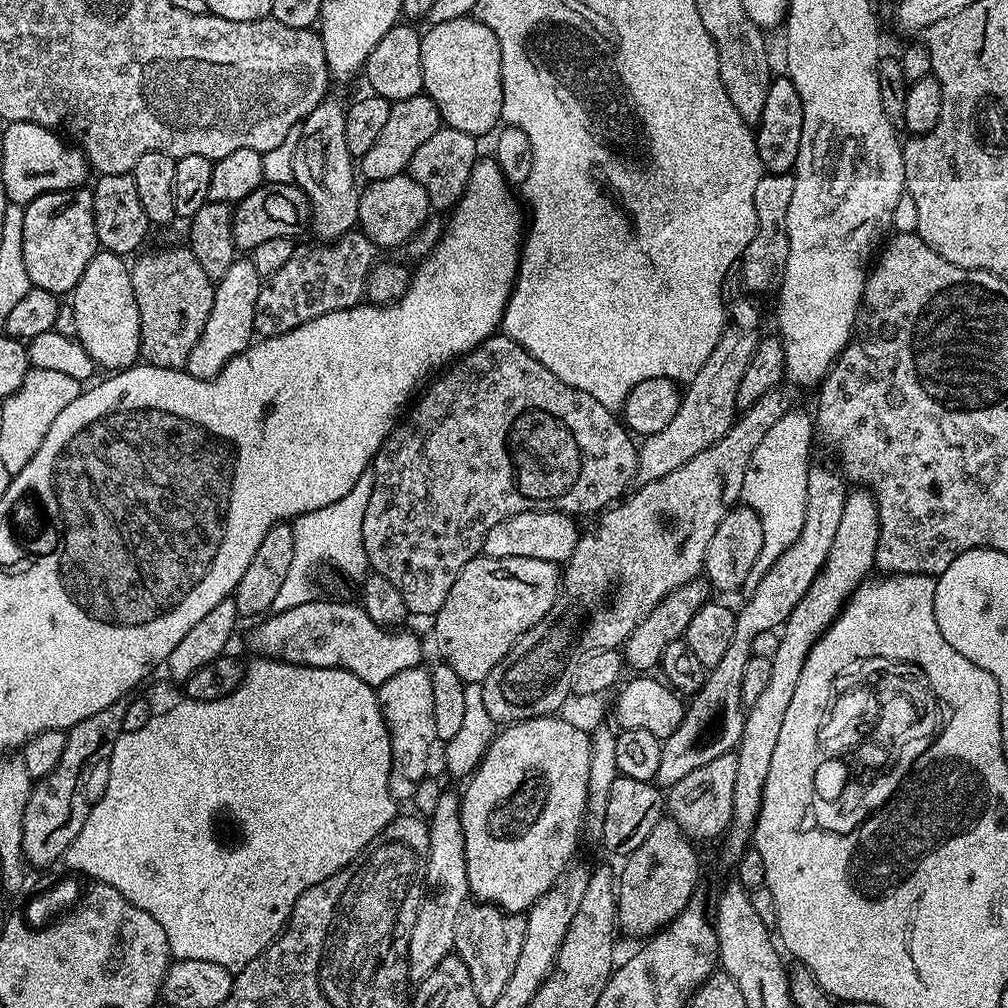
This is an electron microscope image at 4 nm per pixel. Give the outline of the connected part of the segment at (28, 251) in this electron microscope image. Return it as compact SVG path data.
M81 186L47 192L23 207L22 253L26 274L30 274L33 288L50 290L63 297L76 287L86 266L90 266L90 258L94 258L100 248L94 226L92 188Z

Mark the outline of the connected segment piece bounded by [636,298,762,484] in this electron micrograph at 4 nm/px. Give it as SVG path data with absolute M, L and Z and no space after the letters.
M755 299L736 300L727 305L727 323L724 332L718 338L718 346L710 350L710 358L702 362L698 374L687 381L680 397L678 414L670 421L670 426L658 430L658 434L643 437L638 448L638 466L636 475L640 484L648 484L658 478L666 478L670 470L678 470L694 454L702 454L718 438L722 438L732 428L732 421L738 415L736 395L738 385L742 383L742 374L746 374L746 366L750 366L750 358L754 358L754 350L758 350L758 342L762 335L760 329L760 308Z

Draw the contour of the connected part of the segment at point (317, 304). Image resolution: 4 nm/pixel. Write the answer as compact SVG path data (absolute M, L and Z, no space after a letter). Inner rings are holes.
M351 230L335 242L311 243L297 243L294 254L278 274L261 279L252 323L257 337L286 334L314 318L322 318L322 314L352 308L365 299L366 278L378 260L378 249L372 240L359 230Z

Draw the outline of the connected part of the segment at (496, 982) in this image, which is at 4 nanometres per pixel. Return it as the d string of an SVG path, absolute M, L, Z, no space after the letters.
M472 902L458 914L454 927L454 952L466 962L470 982L474 982L474 994L478 994L482 1006L498 1002L502 990L506 990L506 982L510 982L510 974L514 974L514 966L518 963L525 934L524 916L502 912L495 904Z

